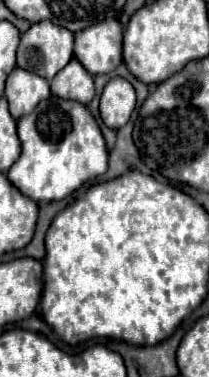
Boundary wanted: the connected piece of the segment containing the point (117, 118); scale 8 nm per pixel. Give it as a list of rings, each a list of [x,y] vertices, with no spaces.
[[[122,77],[110,79],[100,97],[100,117],[104,125],[110,129],[120,129],[130,119],[134,107],[136,107],[134,87]]]

